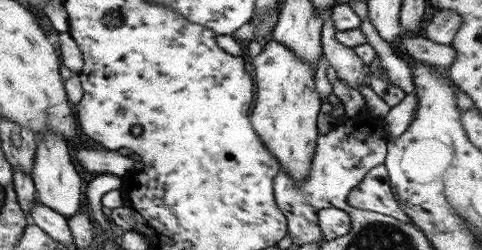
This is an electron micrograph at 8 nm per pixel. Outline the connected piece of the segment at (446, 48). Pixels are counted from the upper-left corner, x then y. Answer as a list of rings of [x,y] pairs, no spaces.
[[[403,35],[400,37],[401,47],[414,61],[423,64],[447,67],[454,58],[454,49],[450,45],[439,45],[418,35]]]

